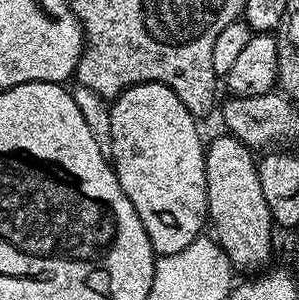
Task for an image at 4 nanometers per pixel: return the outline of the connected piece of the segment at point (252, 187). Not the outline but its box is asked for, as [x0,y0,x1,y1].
[205,133,275,273]

